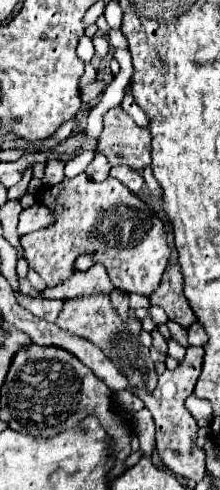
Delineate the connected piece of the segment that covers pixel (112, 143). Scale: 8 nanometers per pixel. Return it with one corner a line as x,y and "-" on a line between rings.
117,106
105,114
97,152
101,152
111,166
125,164
143,172
151,164
151,134
147,128
139,128
121,106

